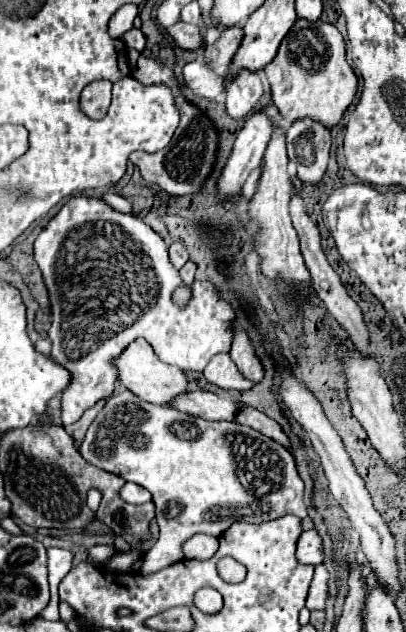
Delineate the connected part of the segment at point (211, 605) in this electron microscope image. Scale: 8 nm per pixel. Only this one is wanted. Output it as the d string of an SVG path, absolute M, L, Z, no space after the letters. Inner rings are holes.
M199 588L199 590L195 592L193 604L195 604L199 610L203 610L203 612L215 614L215 612L221 610L223 598L221 598L221 594L219 594L217 590L213 590L213 588Z

